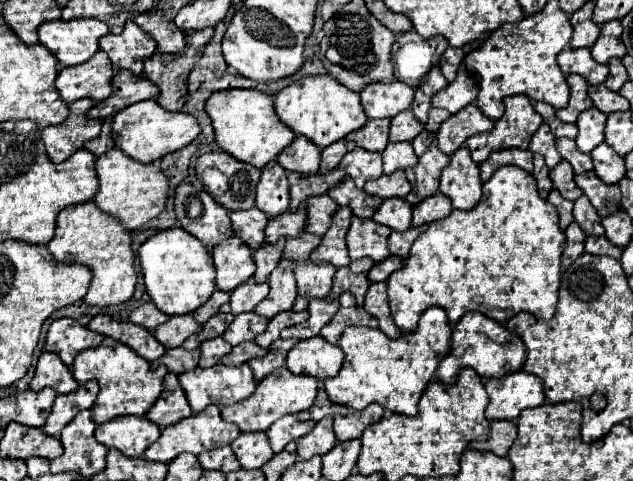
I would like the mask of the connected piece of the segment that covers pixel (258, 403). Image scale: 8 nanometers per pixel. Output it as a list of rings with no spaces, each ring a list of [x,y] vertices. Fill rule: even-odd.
[[[287,367],[277,369],[275,373],[271,373],[269,377],[265,377],[257,385],[255,393],[249,399],[239,401],[239,403],[229,405],[229,407],[223,407],[221,409],[221,417],[223,417],[223,421],[235,423],[243,433],[249,433],[249,431],[267,431],[279,417],[289,415],[289,413],[307,411],[313,405],[313,401],[315,401],[317,383],[319,381],[315,377],[293,375]]]

